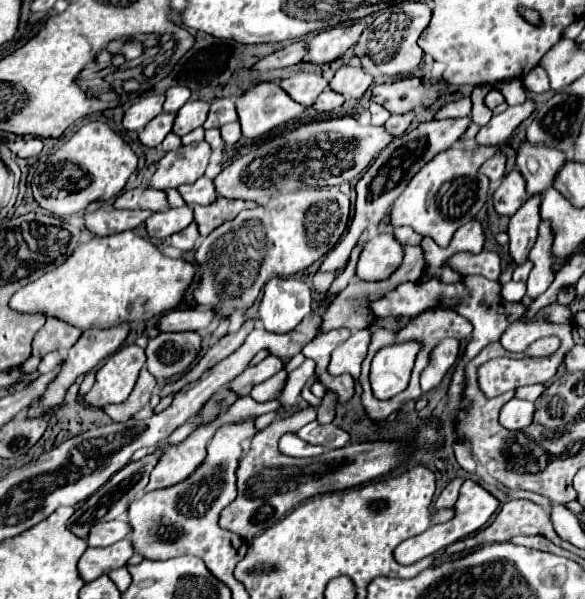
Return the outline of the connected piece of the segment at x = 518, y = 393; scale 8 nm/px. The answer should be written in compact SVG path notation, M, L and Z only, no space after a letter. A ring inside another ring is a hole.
M527 385L527 387L517 387L515 389L515 397L517 399L527 399L527 401L535 401L541 393L543 393L545 385Z

